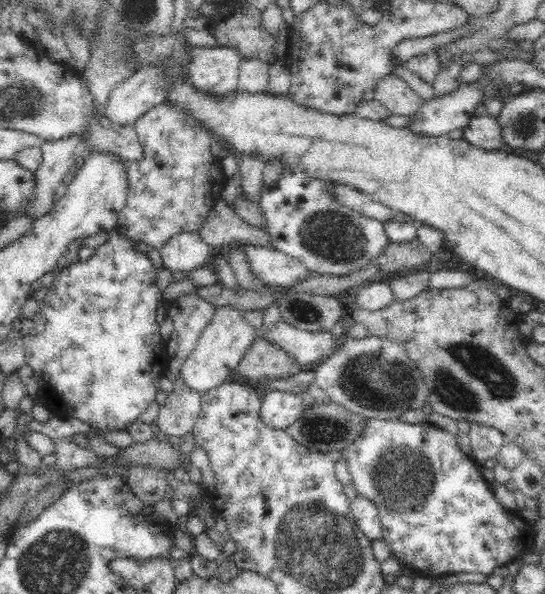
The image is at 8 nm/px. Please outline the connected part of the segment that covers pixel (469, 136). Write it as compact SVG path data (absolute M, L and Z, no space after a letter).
M474 116L463 128L462 137L466 143L478 149L497 150L503 144L500 128L491 116Z

